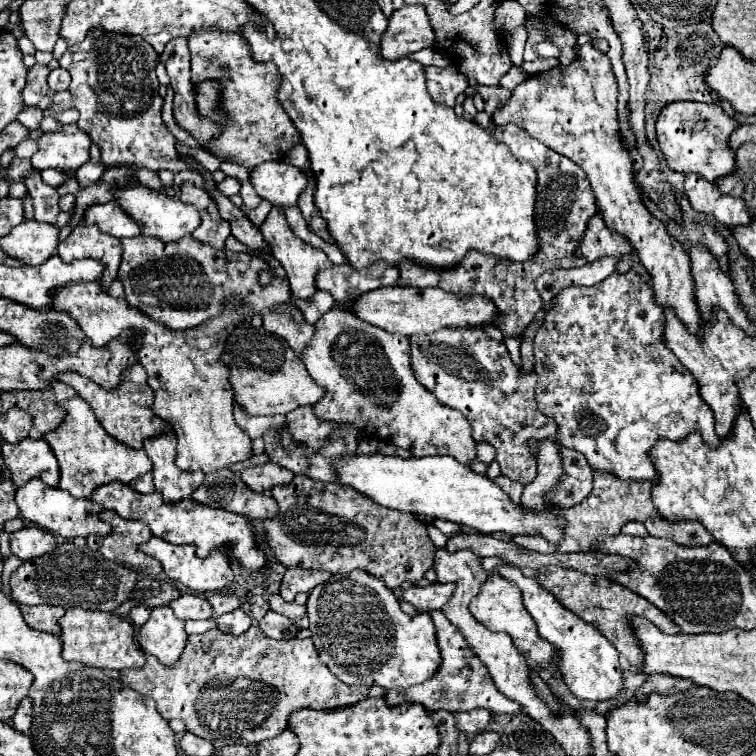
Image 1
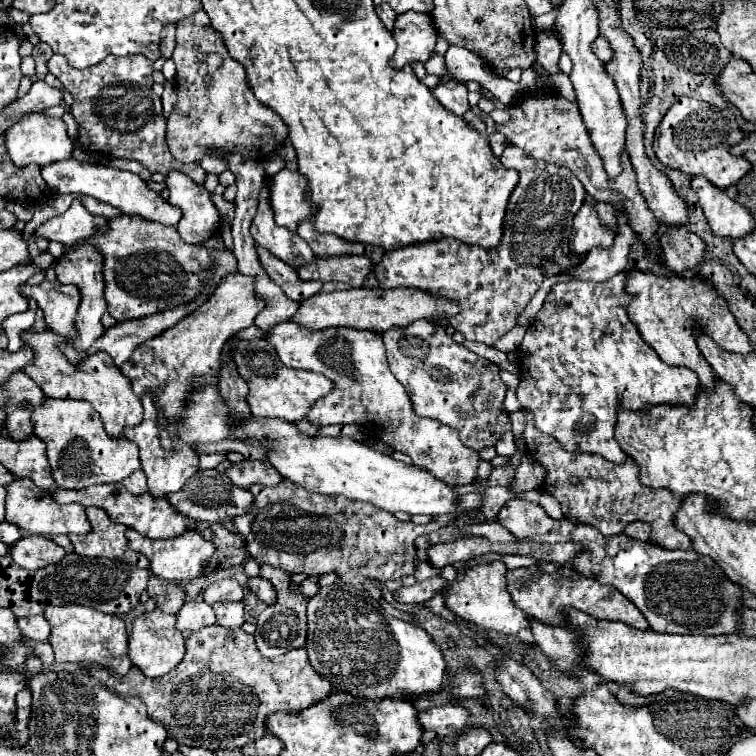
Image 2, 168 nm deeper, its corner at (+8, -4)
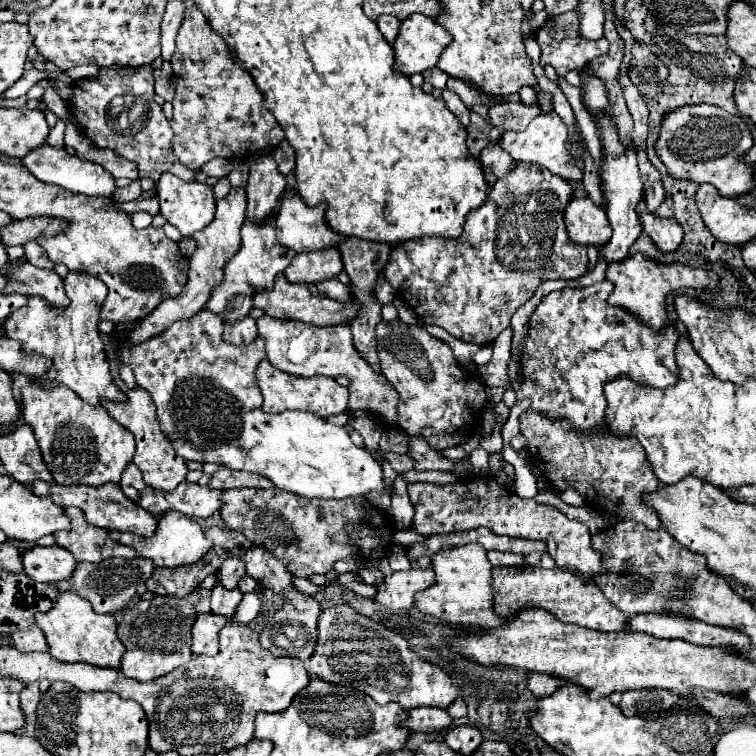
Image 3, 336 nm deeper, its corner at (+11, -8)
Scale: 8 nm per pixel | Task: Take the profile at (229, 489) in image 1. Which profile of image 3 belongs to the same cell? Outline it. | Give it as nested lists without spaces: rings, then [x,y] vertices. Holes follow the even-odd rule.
[[[181,482],[171,492],[161,492],[161,490],[147,486],[145,496],[141,496],[141,500],[137,500],[137,504],[155,516],[175,510],[175,512],[189,516],[191,520],[201,522],[201,520],[213,518],[221,510],[221,506],[223,506],[221,494],[223,494],[221,490],[215,490],[209,486],[199,486],[193,482]]]

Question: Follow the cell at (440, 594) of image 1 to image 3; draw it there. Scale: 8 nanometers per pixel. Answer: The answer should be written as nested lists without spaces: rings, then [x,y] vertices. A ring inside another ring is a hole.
[[[407,570],[393,572],[385,576],[383,584],[377,586],[377,602],[391,610],[409,610],[415,604],[415,594],[435,584],[435,572],[427,570]]]

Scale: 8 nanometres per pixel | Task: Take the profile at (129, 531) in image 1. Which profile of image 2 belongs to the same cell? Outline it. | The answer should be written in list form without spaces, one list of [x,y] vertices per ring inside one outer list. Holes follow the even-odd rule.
[[[96,506],[86,508],[86,516],[90,520],[92,530],[84,536],[76,536],[76,534],[68,536],[76,554],[88,558],[98,558],[98,556],[112,560],[120,558],[138,568],[148,568],[146,556],[128,548],[128,540],[124,536],[124,532],[128,530],[126,526],[110,522],[108,514]]]

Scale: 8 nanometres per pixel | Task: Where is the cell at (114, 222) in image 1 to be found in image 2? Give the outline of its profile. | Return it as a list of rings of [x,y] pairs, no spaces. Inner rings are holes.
[[[74,198],[64,214],[54,216],[44,224],[40,224],[34,230],[34,238],[56,240],[60,244],[76,244],[78,240],[98,236],[104,230],[106,230],[106,218],[90,214],[82,206],[82,202]]]

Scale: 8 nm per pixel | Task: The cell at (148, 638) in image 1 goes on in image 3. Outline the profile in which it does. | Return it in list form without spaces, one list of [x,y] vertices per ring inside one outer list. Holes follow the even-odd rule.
[[[155,596],[153,600],[141,600],[127,608],[119,622],[119,638],[125,644],[121,658],[121,672],[139,682],[151,682],[191,660],[191,626],[197,614],[195,604],[189,598]]]

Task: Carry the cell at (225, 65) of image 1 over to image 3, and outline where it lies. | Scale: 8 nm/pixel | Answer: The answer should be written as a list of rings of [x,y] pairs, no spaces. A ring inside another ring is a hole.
[[[189,6],[185,12],[185,18],[181,22],[179,34],[177,34],[177,50],[171,58],[173,66],[173,80],[175,80],[175,98],[173,98],[173,154],[191,170],[201,170],[201,166],[217,156],[227,160],[249,160],[257,156],[259,152],[271,152],[275,150],[283,140],[283,128],[277,124],[275,116],[263,108],[263,96],[257,90],[253,78],[249,72],[245,72],[241,66],[235,64],[235,60],[229,56],[229,48],[225,48],[225,42],[209,28],[207,20],[199,12],[197,6]]]

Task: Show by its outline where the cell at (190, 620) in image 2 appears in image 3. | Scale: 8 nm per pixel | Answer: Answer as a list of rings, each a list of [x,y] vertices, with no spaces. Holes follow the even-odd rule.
[[[199,612],[195,616],[195,624],[191,630],[193,644],[191,650],[195,654],[203,656],[215,656],[217,654],[217,632],[223,628],[227,620],[223,616],[211,614],[211,612]]]

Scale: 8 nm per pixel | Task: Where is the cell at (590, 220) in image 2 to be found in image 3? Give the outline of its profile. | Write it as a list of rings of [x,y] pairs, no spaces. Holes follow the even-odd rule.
[[[573,198],[571,200],[571,204],[565,210],[565,224],[567,224],[567,234],[569,234],[571,242],[575,242],[579,246],[597,246],[599,248],[609,242],[611,228],[609,228],[605,210],[601,206],[595,206],[589,198]]]

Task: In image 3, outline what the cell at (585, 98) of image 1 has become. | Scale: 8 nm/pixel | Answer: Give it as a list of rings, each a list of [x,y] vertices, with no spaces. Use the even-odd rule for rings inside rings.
[[[557,112],[539,114],[537,118],[531,120],[531,124],[523,132],[505,132],[503,138],[499,140],[499,146],[507,154],[511,154],[511,158],[539,164],[569,182],[583,180],[583,158],[575,158],[571,154],[571,144],[567,138],[567,124],[557,116]]]

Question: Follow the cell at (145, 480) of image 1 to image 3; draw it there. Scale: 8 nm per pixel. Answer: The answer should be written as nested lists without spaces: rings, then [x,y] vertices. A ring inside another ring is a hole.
[[[129,464],[129,470],[125,470],[125,476],[121,478],[119,486],[125,492],[125,496],[129,496],[131,500],[139,500],[141,492],[145,490],[145,482],[141,478],[141,470],[135,464]]]

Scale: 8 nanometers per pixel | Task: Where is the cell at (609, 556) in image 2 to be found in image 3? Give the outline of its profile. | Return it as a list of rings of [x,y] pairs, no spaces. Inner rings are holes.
[[[471,478],[447,486],[437,486],[429,482],[413,482],[409,484],[409,498],[415,506],[413,530],[431,536],[431,534],[449,534],[449,532],[465,532],[479,526],[489,528],[499,536],[523,538],[523,540],[543,540],[547,542],[549,556],[555,564],[567,572],[581,574],[585,578],[597,580],[605,576],[605,558],[601,552],[593,550],[589,528],[577,520],[569,520],[557,508],[549,508],[537,504],[535,500],[519,498],[517,494],[497,486],[497,482],[487,478]]]

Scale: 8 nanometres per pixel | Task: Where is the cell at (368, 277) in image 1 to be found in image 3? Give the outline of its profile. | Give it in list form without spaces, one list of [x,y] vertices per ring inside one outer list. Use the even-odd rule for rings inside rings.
[[[325,248],[317,252],[295,254],[289,268],[285,268],[285,278],[291,284],[315,284],[321,280],[337,278],[343,272],[343,258],[337,248]]]

